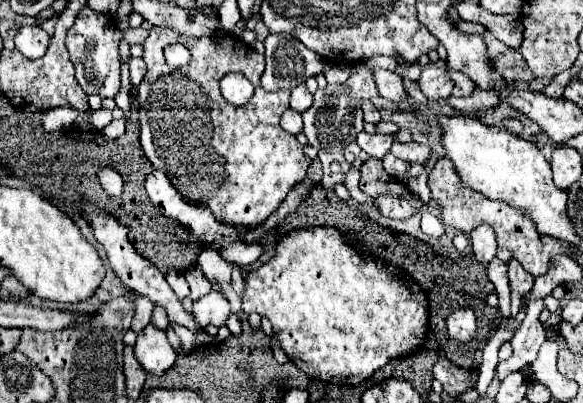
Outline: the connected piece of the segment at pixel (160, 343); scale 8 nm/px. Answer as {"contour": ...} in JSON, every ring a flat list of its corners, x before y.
{"contour":[[148,324,138,334,134,344,134,356,140,366,154,376,162,376,176,362,176,352,168,342,166,332,154,328,152,324]]}

